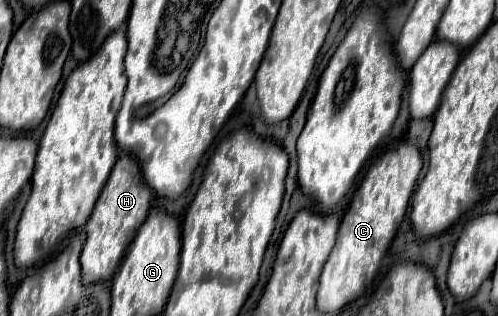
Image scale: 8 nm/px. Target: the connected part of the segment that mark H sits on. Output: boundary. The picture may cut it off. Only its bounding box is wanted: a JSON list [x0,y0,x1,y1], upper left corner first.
[80,154,152,284]

